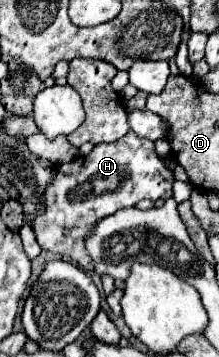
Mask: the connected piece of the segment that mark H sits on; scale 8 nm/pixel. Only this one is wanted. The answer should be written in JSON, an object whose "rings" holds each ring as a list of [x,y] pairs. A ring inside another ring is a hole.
{"rings":[[[131,131],[113,143],[95,145],[95,149],[87,157],[77,157],[77,161],[59,165],[53,181],[47,185],[45,193],[39,199],[43,205],[43,211],[37,213],[29,225],[33,227],[37,241],[45,251],[63,255],[63,257],[75,261],[81,269],[91,271],[93,265],[83,247],[83,237],[95,225],[95,221],[99,221],[101,217],[113,215],[115,211],[119,211],[123,207],[135,207],[137,201],[141,201],[141,199],[151,199],[151,201],[155,201],[159,197],[169,199],[173,195],[171,185],[173,185],[173,173],[167,169],[163,159],[155,153],[155,143],[149,139],[141,139]]]}

